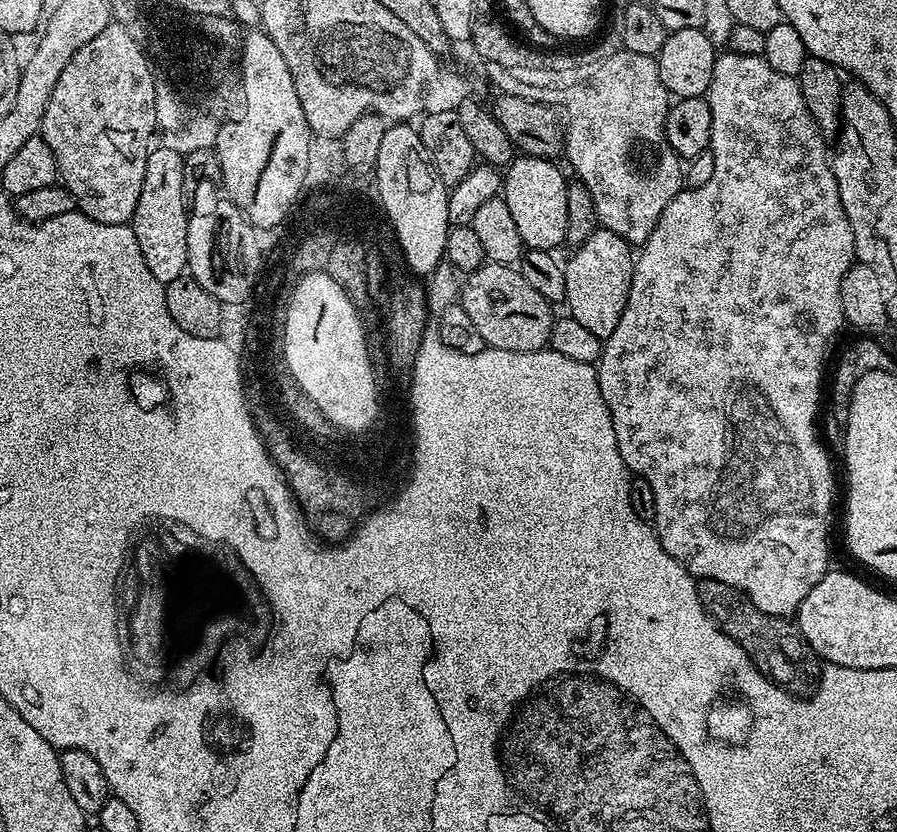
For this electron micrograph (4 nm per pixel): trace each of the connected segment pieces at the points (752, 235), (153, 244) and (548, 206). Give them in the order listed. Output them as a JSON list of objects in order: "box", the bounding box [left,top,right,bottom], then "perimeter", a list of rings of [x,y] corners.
[{"box":[596,50,857,618],"perimeter":[[[735,50],[721,51],[714,62],[714,74],[710,78],[710,86],[706,93],[706,99],[710,106],[710,118],[712,119],[712,143],[710,151],[714,158],[714,175],[710,182],[697,188],[685,187],[662,210],[650,238],[639,249],[634,260],[632,269],[632,281],[630,282],[630,294],[628,295],[628,305],[626,310],[622,310],[622,318],[618,318],[618,326],[614,326],[614,334],[610,334],[603,341],[600,349],[600,358],[596,368],[596,377],[602,390],[602,398],[610,410],[610,418],[614,422],[614,438],[618,442],[618,450],[622,454],[622,462],[626,462],[629,473],[633,477],[646,481],[650,490],[654,490],[654,506],[656,507],[656,518],[654,527],[656,536],[662,542],[662,550],[670,554],[687,572],[697,581],[717,580],[726,582],[726,586],[734,586],[739,590],[755,608],[762,610],[771,616],[783,616],[785,618],[795,617],[796,611],[800,609],[800,603],[818,586],[818,582],[827,572],[830,571],[828,564],[828,519],[832,516],[832,487],[836,480],[832,477],[832,460],[828,457],[829,449],[816,437],[816,411],[820,408],[820,383],[825,383],[824,359],[828,356],[828,347],[832,344],[832,339],[840,332],[840,327],[845,327],[844,311],[842,310],[842,278],[848,273],[857,259],[856,247],[854,246],[854,234],[850,230],[850,222],[846,218],[846,210],[842,206],[842,198],[838,190],[838,182],[832,173],[829,149],[824,149],[826,137],[820,128],[810,118],[810,110],[806,110],[806,102],[802,98],[799,79],[795,76],[778,74],[770,62],[766,62],[763,56],[752,56],[748,52],[737,52]]]},{"box":[130,147,190,284],"perimeter":[[[153,147],[151,151],[148,153],[148,161],[146,162],[146,178],[142,182],[142,194],[138,194],[138,206],[134,210],[134,214],[132,215],[132,219],[130,221],[130,227],[134,230],[134,238],[138,238],[138,250],[142,250],[142,258],[146,258],[146,267],[150,270],[150,274],[154,274],[154,278],[158,278],[158,282],[162,282],[163,284],[169,284],[170,282],[174,282],[174,278],[178,278],[179,276],[185,275],[187,266],[188,266],[188,255],[186,254],[186,226],[188,225],[188,218],[190,215],[189,205],[186,203],[186,196],[184,200],[184,180],[186,181],[186,173],[184,170],[184,156],[181,153],[176,153],[172,148],[156,148]]]},{"box":[502,154,569,250],"perimeter":[[[520,154],[508,165],[502,176],[502,199],[506,206],[510,206],[510,215],[514,217],[514,222],[518,226],[518,234],[522,234],[525,249],[556,250],[559,244],[561,246],[565,243],[568,185],[569,181],[564,180],[559,166],[551,159]]]}]

